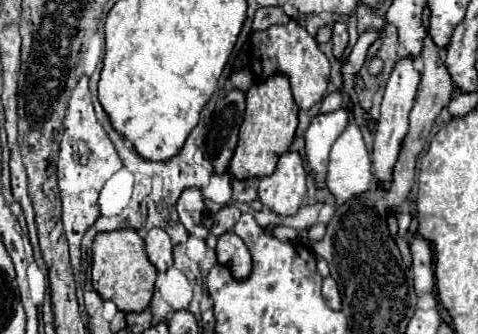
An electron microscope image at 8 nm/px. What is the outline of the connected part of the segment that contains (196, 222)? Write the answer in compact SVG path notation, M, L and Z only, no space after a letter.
M196 188L184 190L184 194L178 200L176 210L178 210L180 222L186 226L186 230L190 234L194 234L202 240L208 238L210 226L212 226L212 214L210 214L210 210L206 212L200 190L196 190Z

